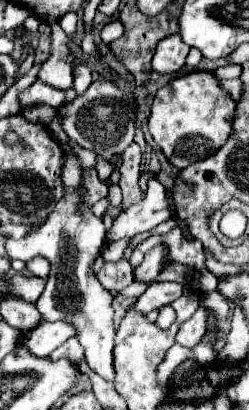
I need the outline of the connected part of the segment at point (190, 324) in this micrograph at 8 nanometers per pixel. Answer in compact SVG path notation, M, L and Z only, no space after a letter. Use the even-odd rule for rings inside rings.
M198 308L196 314L184 322L176 334L176 342L184 348L194 348L202 342L202 336L206 334L206 310Z

